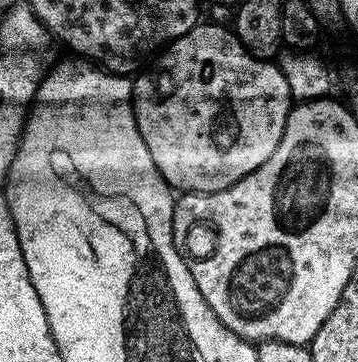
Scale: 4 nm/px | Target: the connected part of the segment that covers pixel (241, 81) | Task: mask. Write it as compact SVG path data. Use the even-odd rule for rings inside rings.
M203 23L196 24L195 28L190 29L184 37L178 37L176 41L172 41L158 54L157 60L159 62L148 73L141 74L142 72L140 72L134 78L133 108L135 122L141 131L141 139L145 139L145 147L149 147L149 155L153 155L153 163L157 163L157 171L161 171L161 175L167 180L167 184L171 186L172 190L183 193L215 193L219 189L237 183L245 175L249 175L257 167L261 167L261 163L265 163L265 159L269 159L269 155L273 155L283 134L287 115L293 108L289 83L285 83L285 75L279 70L278 64L267 59L252 57L230 28L222 29L219 25L203 25Z

